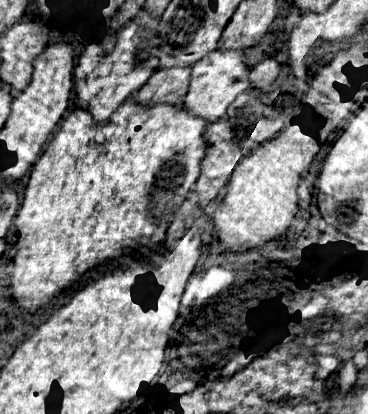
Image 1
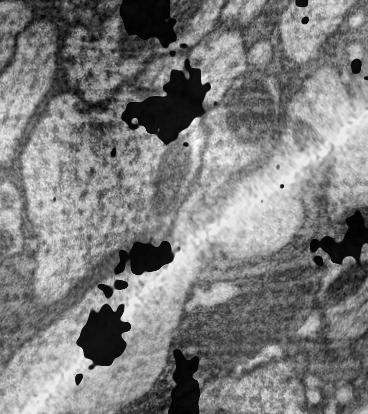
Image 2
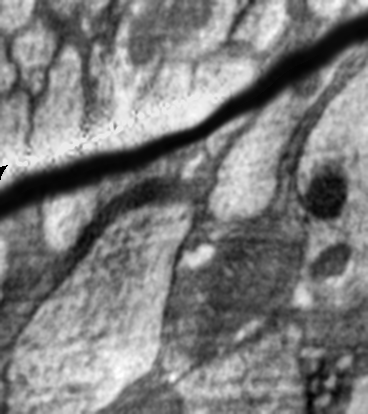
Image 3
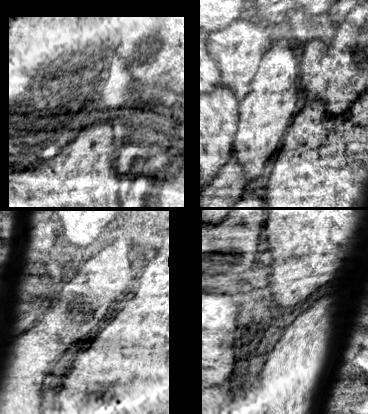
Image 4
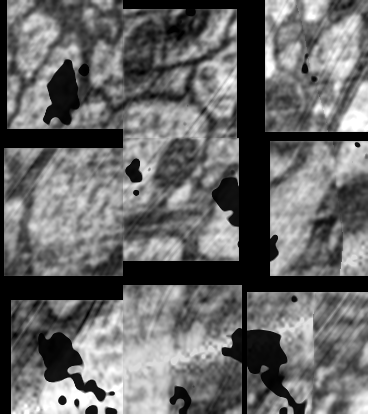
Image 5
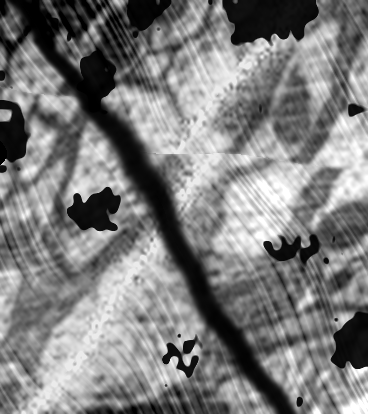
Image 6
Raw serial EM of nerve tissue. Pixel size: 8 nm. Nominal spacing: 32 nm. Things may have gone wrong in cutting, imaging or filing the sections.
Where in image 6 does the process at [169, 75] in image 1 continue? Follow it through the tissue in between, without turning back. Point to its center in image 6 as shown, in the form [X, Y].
[154, 64]

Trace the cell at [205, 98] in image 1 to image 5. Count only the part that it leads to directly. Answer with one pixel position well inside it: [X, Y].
[224, 77]

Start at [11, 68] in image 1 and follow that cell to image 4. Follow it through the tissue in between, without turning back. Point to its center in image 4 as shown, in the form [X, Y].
[236, 52]

